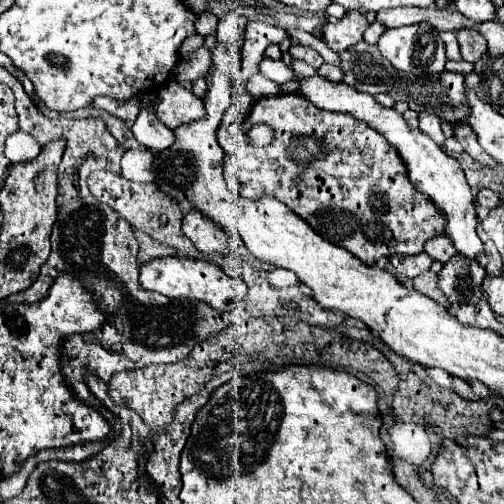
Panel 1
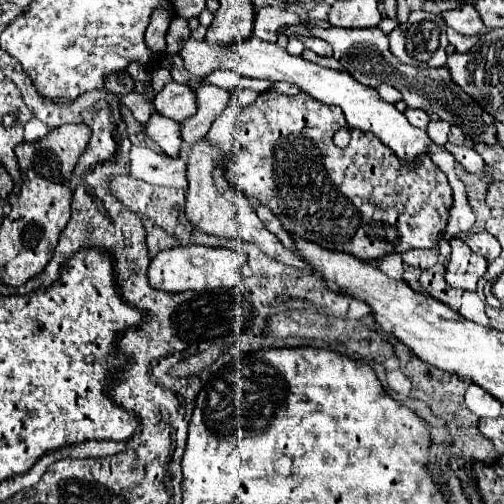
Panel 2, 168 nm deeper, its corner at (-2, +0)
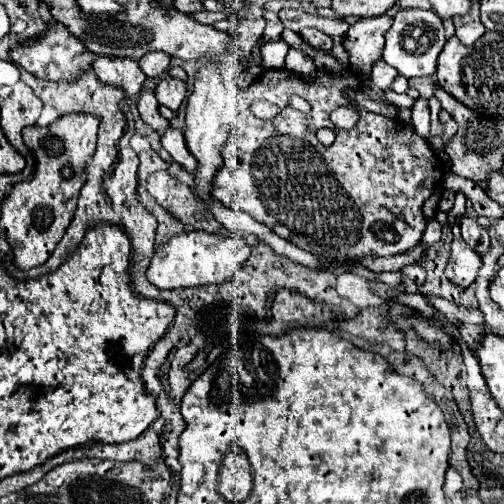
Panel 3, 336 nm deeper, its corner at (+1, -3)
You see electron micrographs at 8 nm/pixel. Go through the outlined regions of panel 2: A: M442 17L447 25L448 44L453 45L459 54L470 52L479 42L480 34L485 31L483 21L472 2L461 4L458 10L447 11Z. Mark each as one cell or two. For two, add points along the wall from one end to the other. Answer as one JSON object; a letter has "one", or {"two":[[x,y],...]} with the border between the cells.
{"A":{"two":[[447,28],[453,28],[463,35],[479,36]]}}

